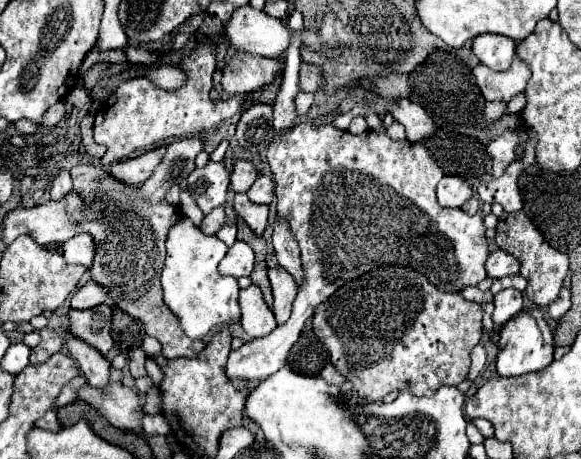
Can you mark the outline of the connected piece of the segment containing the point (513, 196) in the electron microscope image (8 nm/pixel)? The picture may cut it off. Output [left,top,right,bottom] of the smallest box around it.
[478,157,534,211]

